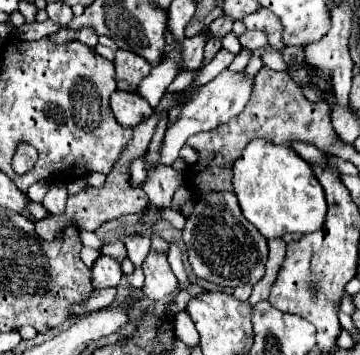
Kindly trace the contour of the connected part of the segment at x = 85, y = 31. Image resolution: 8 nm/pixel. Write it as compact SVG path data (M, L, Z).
M81 28L81 30L73 30L69 34L59 34L61 38L57 38L55 42L69 42L69 40L81 40L83 44L95 48L99 42L97 42L97 34L93 28Z

